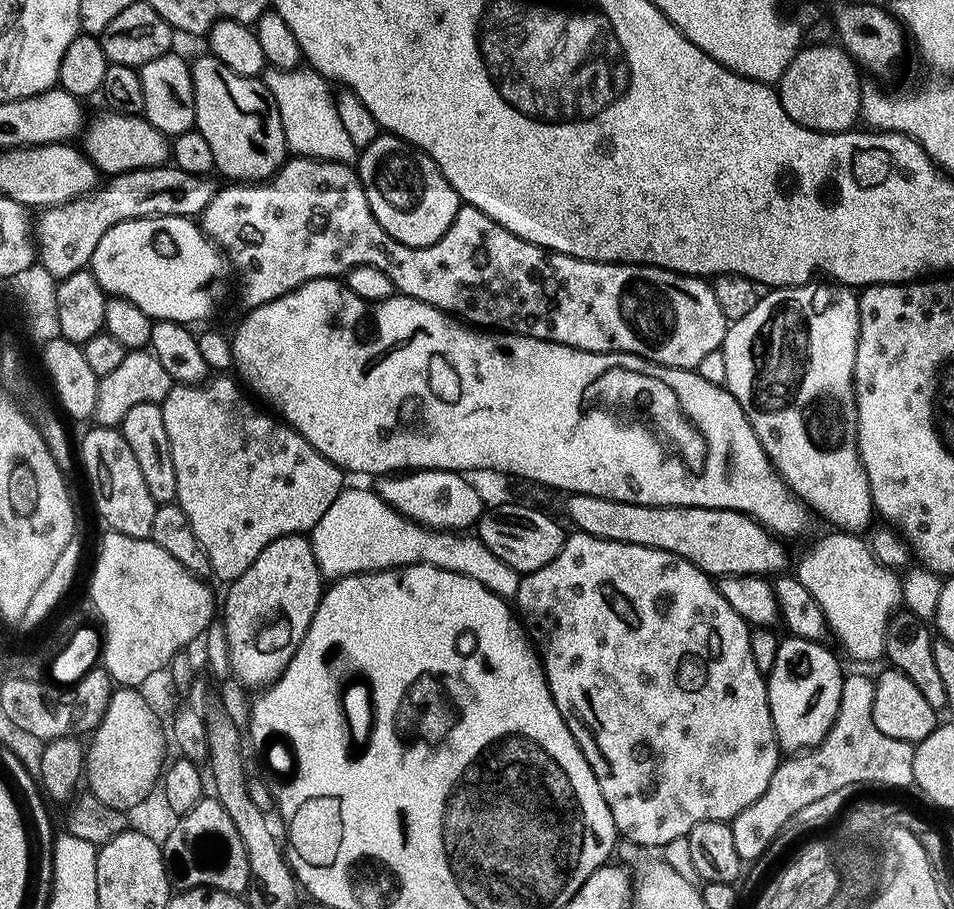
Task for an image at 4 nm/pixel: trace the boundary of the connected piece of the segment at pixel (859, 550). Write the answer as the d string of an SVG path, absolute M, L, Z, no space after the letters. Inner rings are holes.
M829 531L829 536L824 536L804 557L800 565L794 570L794 576L800 580L802 586L813 596L814 601L821 608L825 616L827 631L853 656L856 660L876 660L884 656L884 639L888 633L888 621L897 611L901 603L900 576L891 568L884 567L876 559L876 553L867 543L860 541L859 535Z

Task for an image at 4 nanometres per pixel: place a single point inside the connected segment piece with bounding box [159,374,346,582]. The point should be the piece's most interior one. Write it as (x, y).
(245, 479)

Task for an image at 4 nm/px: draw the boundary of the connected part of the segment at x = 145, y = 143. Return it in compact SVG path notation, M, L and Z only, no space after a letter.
M104 110L101 116L87 121L82 132L82 151L96 167L97 173L108 172L109 177L120 176L139 168L159 168L169 159L170 140L153 126L143 115L125 116L111 110Z

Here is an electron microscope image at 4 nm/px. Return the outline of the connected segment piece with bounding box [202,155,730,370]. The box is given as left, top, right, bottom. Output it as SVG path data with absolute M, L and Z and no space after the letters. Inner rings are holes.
M293 155L291 158L284 161L284 165L279 168L279 170L277 170L275 174L273 174L271 180L266 180L263 182L228 182L225 183L225 185L225 188L223 185L223 187L221 187L219 191L217 191L215 198L212 199L211 202L209 202L206 206L206 210L204 211L204 215L202 217L202 227L205 236L209 236L209 238L211 238L216 243L216 247L219 248L225 256L227 256L228 263L234 269L235 275L236 272L238 275L240 275L240 300L242 303L245 304L245 309L248 310L257 308L258 306L262 306L263 304L265 304L266 302L270 302L274 298L282 298L283 296L285 296L286 293L293 292L298 286L302 286L308 280L317 280L318 278L326 278L327 276L333 278L340 278L343 277L346 273L348 273L351 268L357 268L358 266L362 266L363 264L368 264L372 268L382 270L382 274L386 274L386 278L390 278L390 282L392 283L393 289L395 289L395 291L399 293L399 295L409 296L410 298L414 298L415 300L421 300L422 302L426 302L430 306L440 308L441 310L443 310L443 312L449 313L457 318L463 318L465 321L467 321L469 325L479 326L481 329L484 330L514 332L518 336L529 336L530 338L538 338L539 340L549 340L550 342L554 342L555 344L565 344L566 346L570 346L571 348L580 348L583 352L629 352L630 354L634 354L635 356L641 356L641 358L644 360L650 360L657 364L665 364L667 368L687 368L689 370L696 370L702 358L706 357L706 354L710 354L711 351L719 349L721 345L723 345L724 336L728 332L728 326L730 322L722 314L722 309L718 307L718 301L714 299L714 290L712 289L711 283L709 283L707 279L701 278L699 276L686 276L678 272L669 272L667 268L654 268L647 264L609 264L602 260L583 260L582 258L578 258L577 256L567 256L566 254L562 254L561 252L549 252L547 248L540 248L536 244L531 244L530 242L526 242L522 238L518 238L513 232L511 232L510 230L506 230L498 222L494 222L494 218L490 218L486 214L482 214L482 210L478 210L472 204L461 203L460 209L458 210L458 214L454 218L454 222L452 223L452 225L450 225L450 227L446 230L446 234L438 242L434 242L428 248L415 248L414 246L406 246L402 242L398 242L394 238L390 238L390 234L386 234L386 230L382 230L382 226L378 222L378 218L374 218L374 214L370 210L370 202L366 198L366 190L362 186L362 182L360 181L360 173L351 164L339 164L338 162L334 162L333 160L315 160L314 158L310 158L309 156Z

